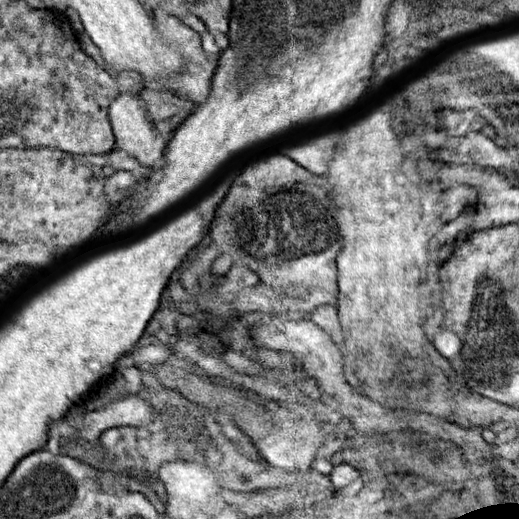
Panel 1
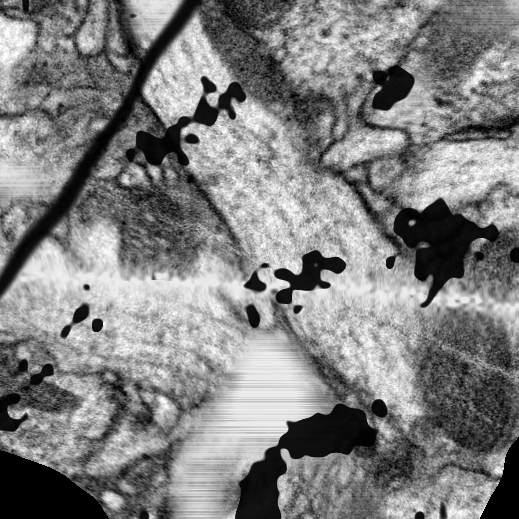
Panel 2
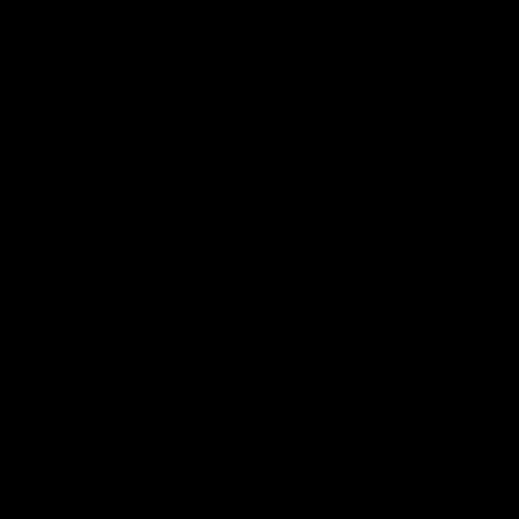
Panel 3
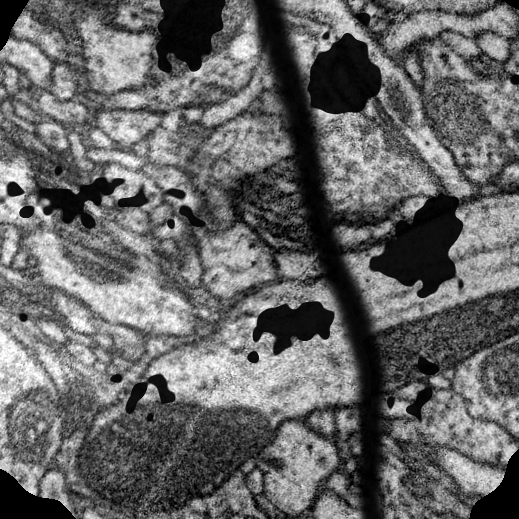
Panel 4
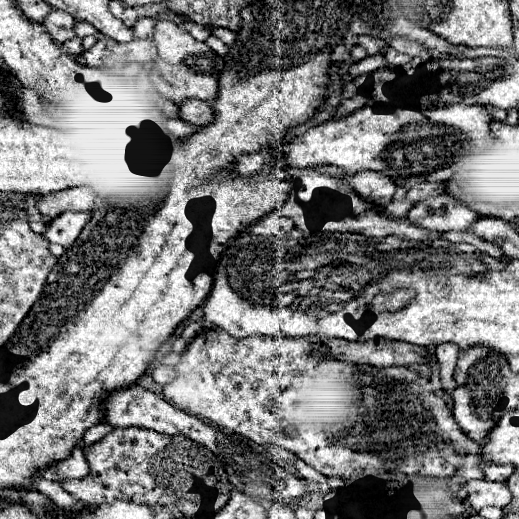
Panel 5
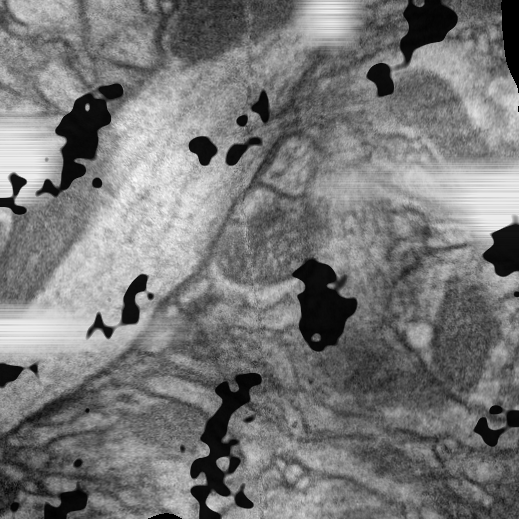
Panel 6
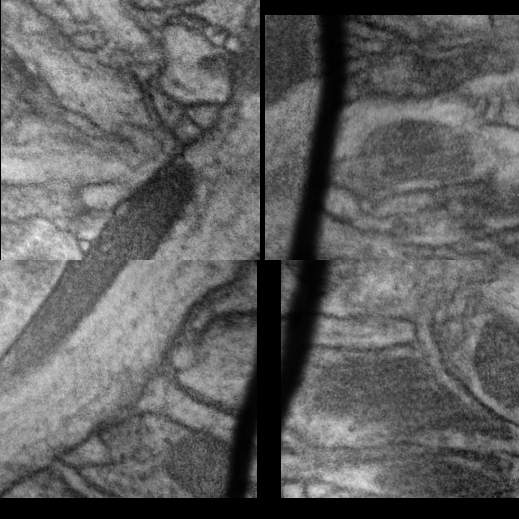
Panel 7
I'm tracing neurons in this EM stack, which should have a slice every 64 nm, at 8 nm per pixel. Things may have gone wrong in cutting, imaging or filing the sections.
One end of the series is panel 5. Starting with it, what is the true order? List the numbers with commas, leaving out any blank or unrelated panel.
5, 7, 4, 6, 1, 2

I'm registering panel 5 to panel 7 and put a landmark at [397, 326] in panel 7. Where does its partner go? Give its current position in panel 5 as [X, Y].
[395, 347]

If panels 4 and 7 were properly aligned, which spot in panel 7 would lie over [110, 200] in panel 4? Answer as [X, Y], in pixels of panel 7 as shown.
[450, 207]

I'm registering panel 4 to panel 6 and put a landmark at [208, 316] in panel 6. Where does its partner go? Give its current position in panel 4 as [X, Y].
[358, 203]

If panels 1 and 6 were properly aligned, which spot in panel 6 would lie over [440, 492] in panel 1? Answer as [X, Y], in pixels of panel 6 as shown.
[383, 502]

